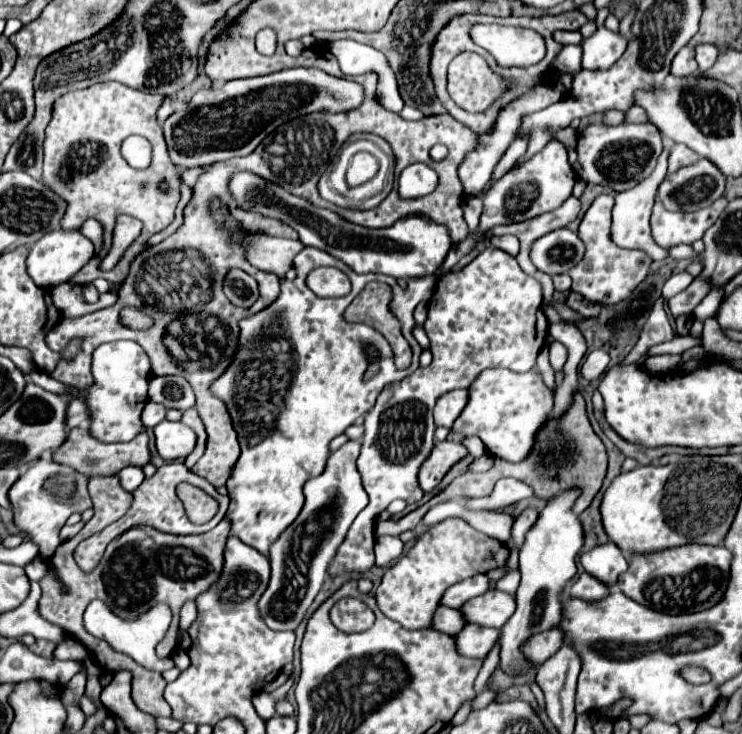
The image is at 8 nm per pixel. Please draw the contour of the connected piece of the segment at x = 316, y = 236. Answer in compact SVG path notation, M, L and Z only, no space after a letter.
M236 173L230 181L230 191L242 209L276 217L286 225L294 227L304 245L322 249L346 265L350 265L356 273L384 273L394 279L412 279L432 275L446 259L452 241L448 237L448 229L436 225L432 219L424 215L410 215L396 221L384 229L366 229L360 225L352 225L344 221L340 215L330 209L322 209L312 205L302 197L294 197L278 185L264 181L254 173Z

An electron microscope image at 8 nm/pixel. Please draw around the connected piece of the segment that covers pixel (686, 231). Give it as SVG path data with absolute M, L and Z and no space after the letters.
M656 201L650 219L652 237L664 249L679 244L691 245L702 239L704 231L714 225L724 207L726 205L710 205L696 213L670 213Z

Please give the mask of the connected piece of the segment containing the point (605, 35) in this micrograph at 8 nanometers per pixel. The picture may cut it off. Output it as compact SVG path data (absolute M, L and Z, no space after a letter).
M606 7L597 12L595 24L598 31L592 35L592 39L582 43L582 49L584 49L582 69L590 69L590 71L610 69L622 57L628 45L626 37L622 37L620 33L610 33L606 29L604 22L608 15L609 11Z

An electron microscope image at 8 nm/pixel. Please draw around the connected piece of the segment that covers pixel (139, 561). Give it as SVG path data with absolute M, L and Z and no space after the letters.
M116 475L112 477L92 477L88 481L88 491L94 503L94 517L84 525L84 529L74 535L72 539L60 543L56 553L52 555L52 567L56 569L58 577L62 583L66 583L68 593L60 591L60 585L50 573L40 581L42 585L42 599L40 599L40 615L62 627L68 635L76 637L78 641L88 647L88 651L96 657L100 667L104 671L118 671L118 669L128 669L132 671L132 701L142 709L144 713L152 717L168 717L170 715L170 705L164 701L162 693L166 687L166 681L160 673L148 671L124 653L114 651L106 641L92 637L82 623L82 613L86 605L92 599L104 599L108 605L156 605L156 603L166 603L172 613L172 625L168 629L168 635L158 643L156 653L158 657L170 657L178 645L178 619L180 619L180 609L186 601L194 601L204 589L210 589L218 579L220 579L220 569L224 565L224 545L230 533L230 525L226 519L222 519L214 529L202 535L168 535L152 527L132 527L126 533L122 533L118 539L114 539L98 567L92 571L84 573L76 561L74 561L74 549L78 547L80 541L86 537L102 531L116 519L120 519L132 505L132 495L120 487L120 481Z

